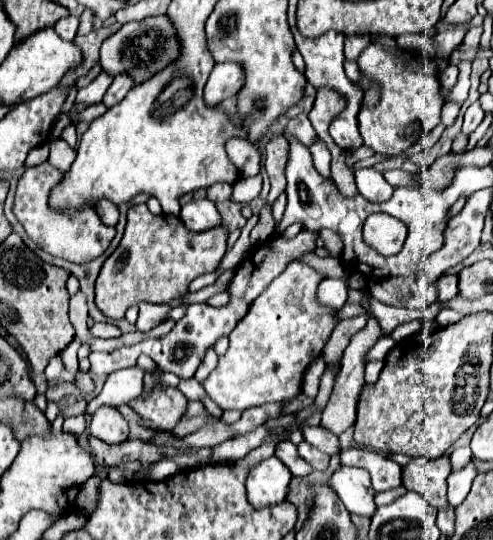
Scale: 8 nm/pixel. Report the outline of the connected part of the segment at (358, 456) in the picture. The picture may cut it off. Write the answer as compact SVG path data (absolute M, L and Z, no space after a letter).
M351 448L343 450L339 458L341 466L357 466L365 468L371 474L371 482L375 492L391 490L401 486L401 466L387 460L383 454L361 450L361 448Z

